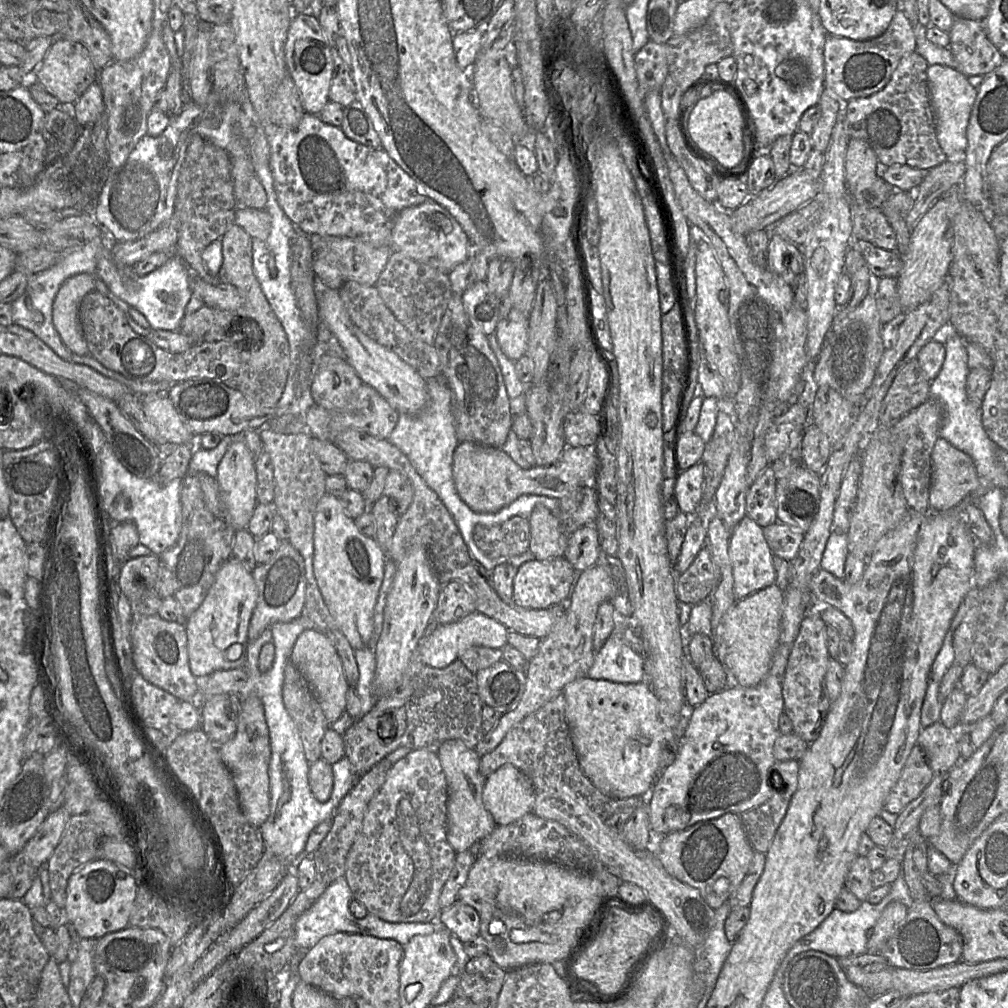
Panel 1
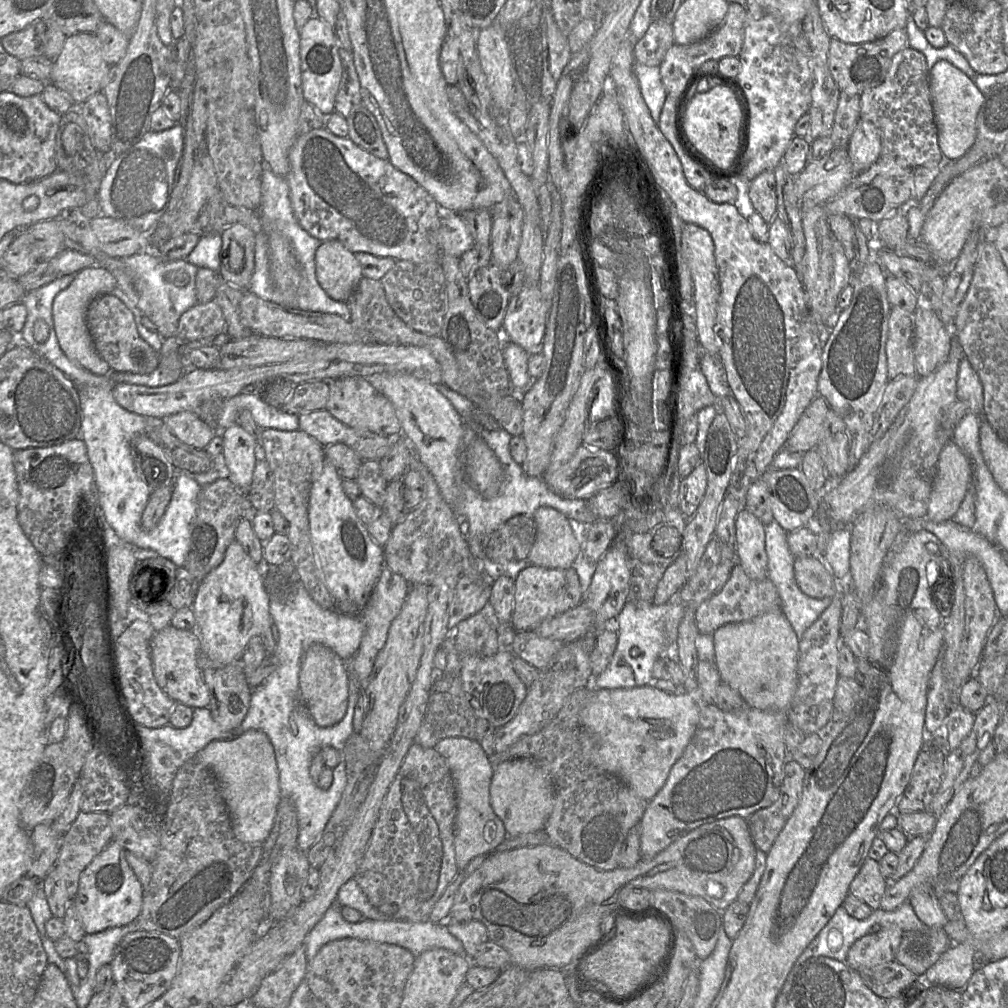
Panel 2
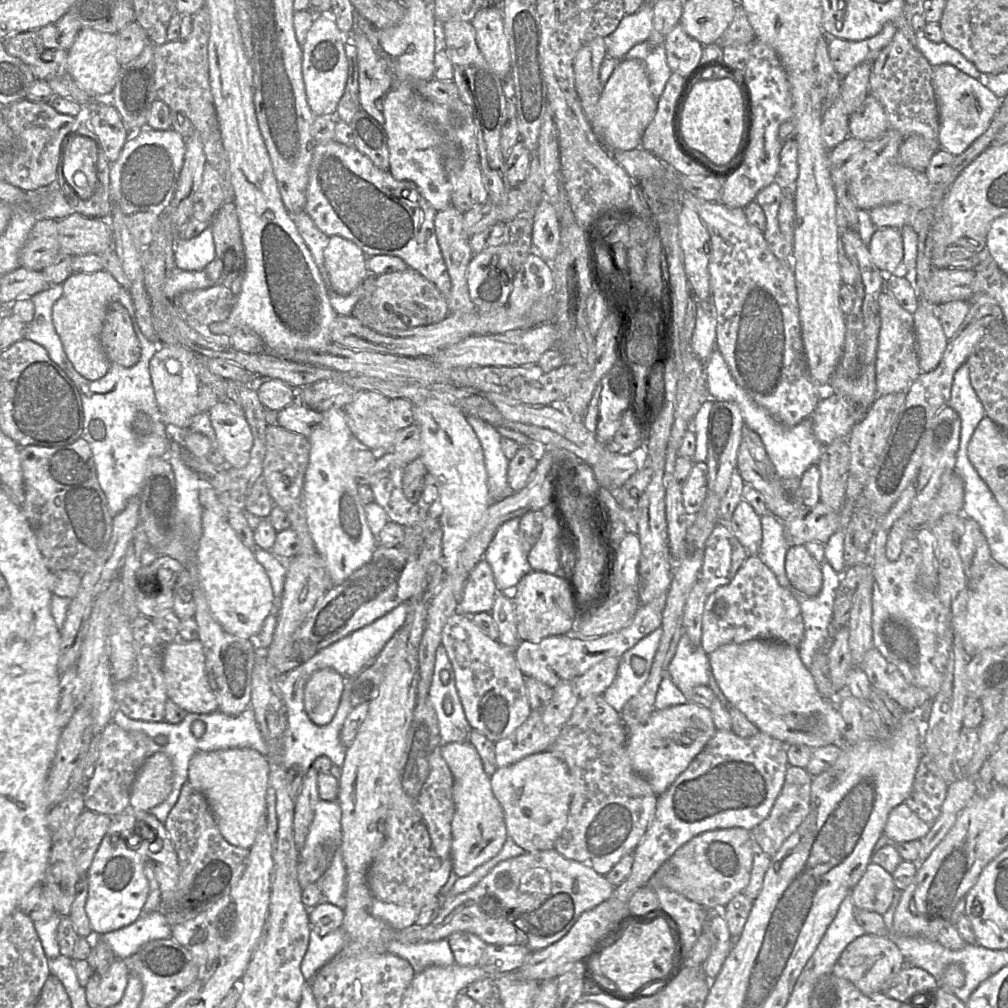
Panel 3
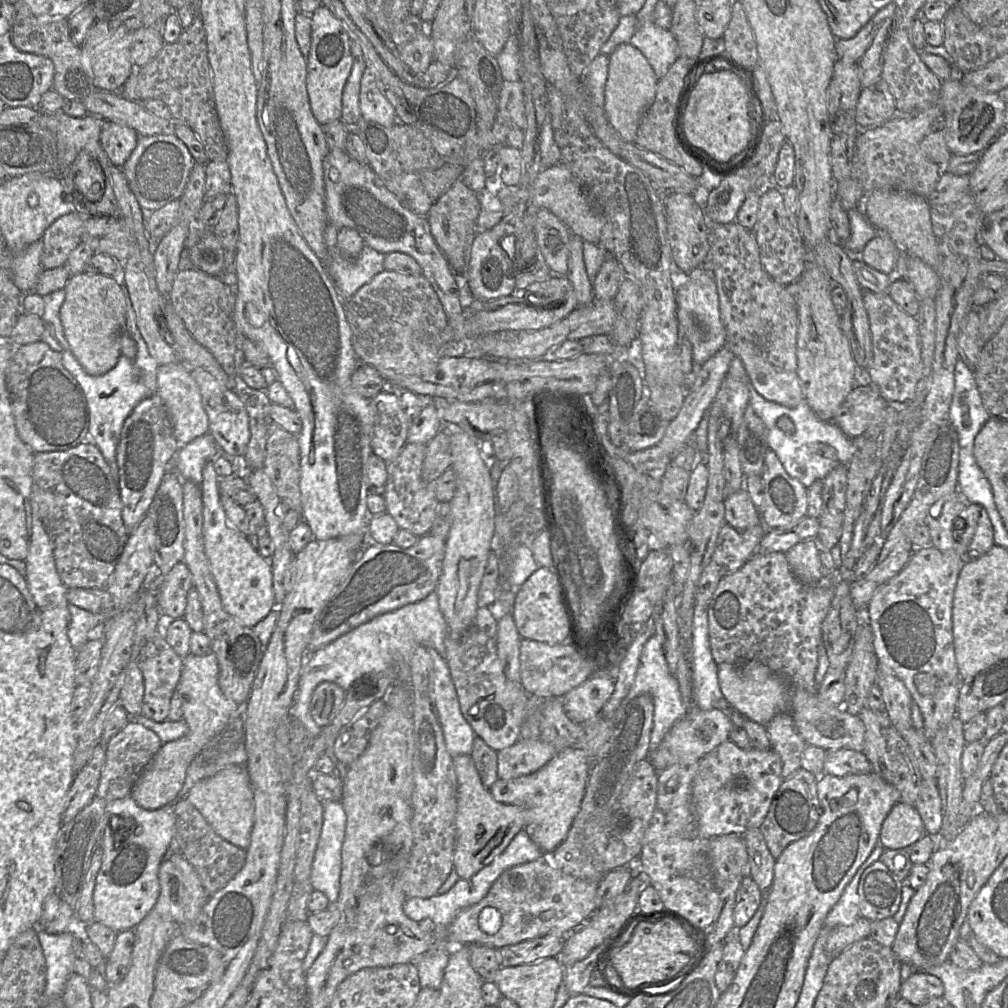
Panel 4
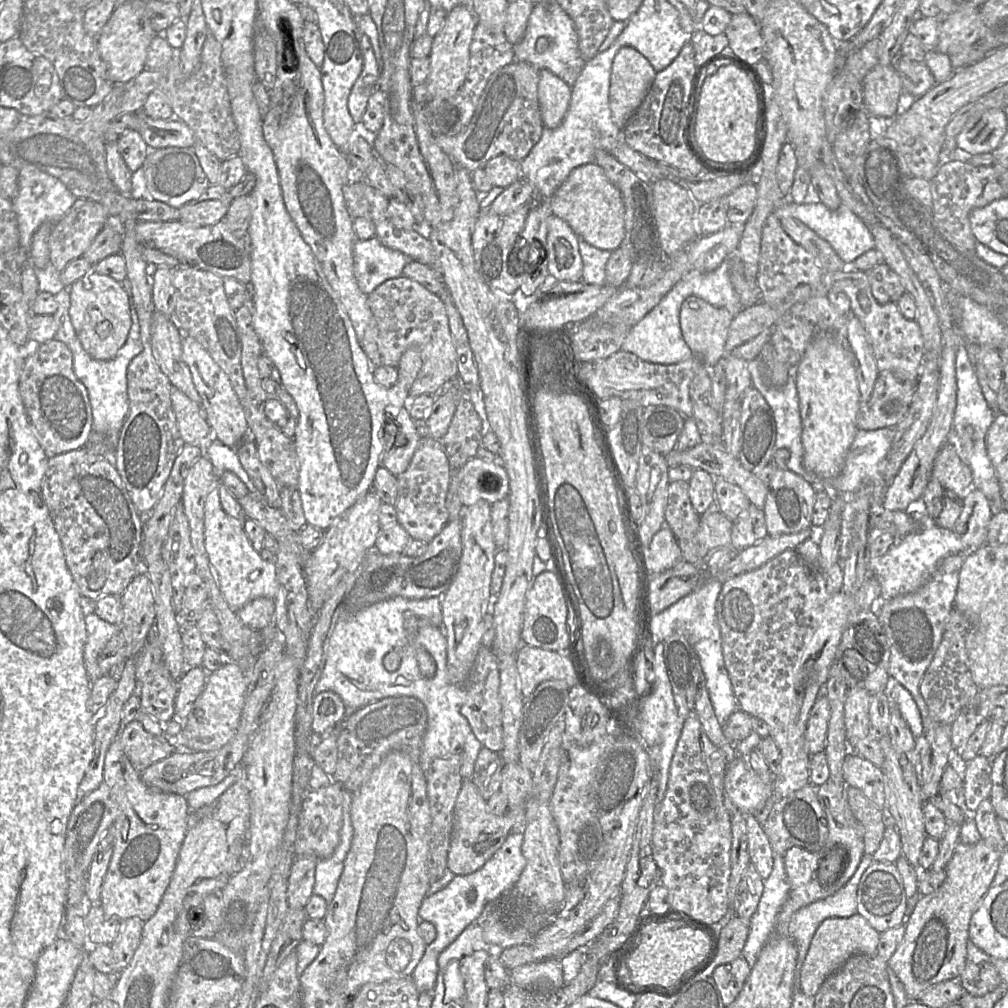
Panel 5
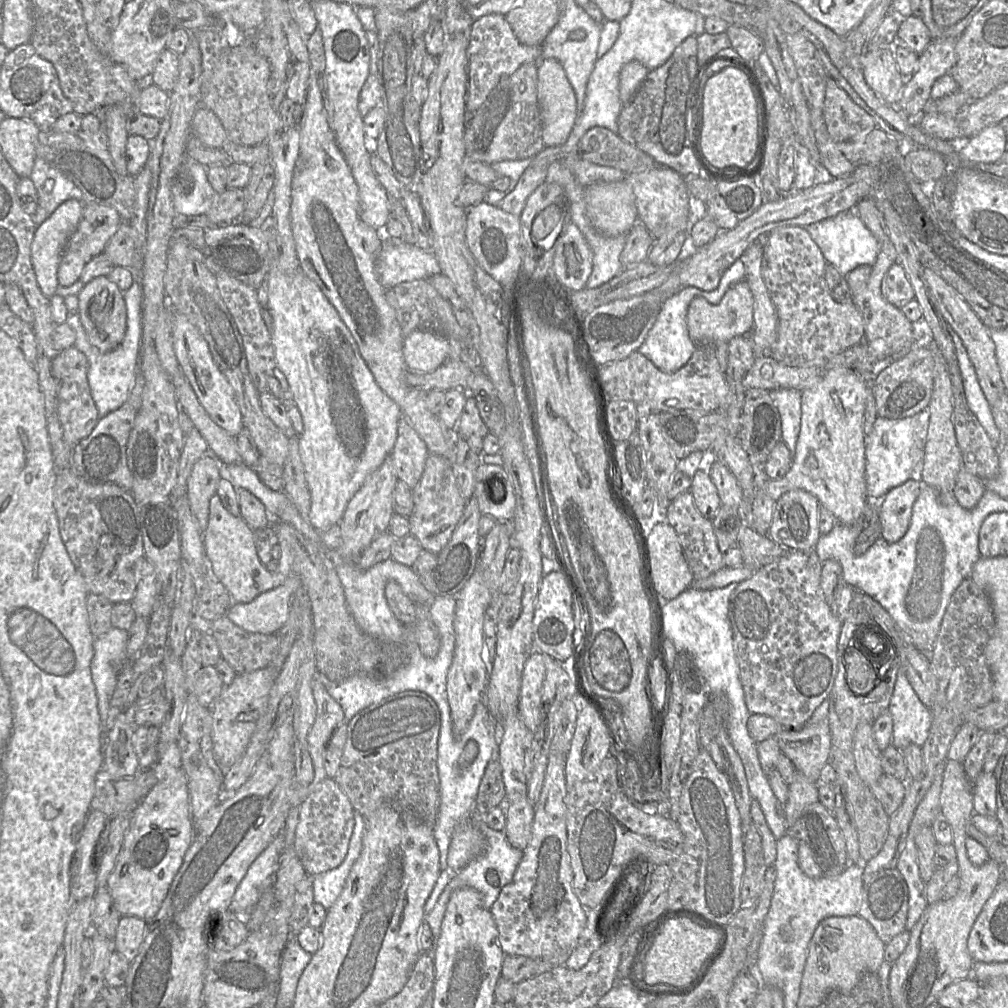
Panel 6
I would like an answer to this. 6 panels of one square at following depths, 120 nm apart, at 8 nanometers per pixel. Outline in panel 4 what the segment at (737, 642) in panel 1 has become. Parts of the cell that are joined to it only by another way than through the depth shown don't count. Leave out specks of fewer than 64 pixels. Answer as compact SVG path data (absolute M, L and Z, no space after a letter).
M751 662L743 666L718 664L718 680L724 698L749 720L766 727L776 715L789 712L799 735L807 745L824 750L863 751L865 728L858 716L849 714L842 707L824 702L818 693L809 694L803 690L792 693L788 684L761 662Z

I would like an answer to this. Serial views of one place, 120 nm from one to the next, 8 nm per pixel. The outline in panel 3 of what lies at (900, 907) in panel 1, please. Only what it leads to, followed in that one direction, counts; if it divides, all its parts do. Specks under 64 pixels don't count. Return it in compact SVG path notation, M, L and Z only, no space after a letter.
M865 933L845 947L832 969L832 974L848 980L863 994L869 995L880 992L882 985L903 966L903 955L891 938Z

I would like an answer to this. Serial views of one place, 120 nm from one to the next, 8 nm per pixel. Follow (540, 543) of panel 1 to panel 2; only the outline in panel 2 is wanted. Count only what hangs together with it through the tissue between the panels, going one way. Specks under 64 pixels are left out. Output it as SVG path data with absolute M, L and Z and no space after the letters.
M549 506L539 507L533 519L536 537L527 558L530 564L552 569L577 564L581 554L580 525Z

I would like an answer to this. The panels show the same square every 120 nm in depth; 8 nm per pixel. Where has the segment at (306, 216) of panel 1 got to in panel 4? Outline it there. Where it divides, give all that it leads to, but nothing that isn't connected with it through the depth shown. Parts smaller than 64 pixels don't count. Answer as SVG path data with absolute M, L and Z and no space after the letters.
M330 150L323 160L323 170L328 223L338 230L356 230L365 245L384 255L399 252L412 257L436 291L448 320L460 315L463 306L455 272L437 245L427 217L405 208L369 164L359 163L345 150Z

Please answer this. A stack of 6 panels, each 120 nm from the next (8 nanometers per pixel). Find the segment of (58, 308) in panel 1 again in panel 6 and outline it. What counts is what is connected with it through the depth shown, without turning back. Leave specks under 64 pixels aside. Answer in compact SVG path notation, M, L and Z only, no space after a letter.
M98 276L86 283L76 295L82 326L90 344L108 352L121 344L126 332L127 313L123 292L107 276Z

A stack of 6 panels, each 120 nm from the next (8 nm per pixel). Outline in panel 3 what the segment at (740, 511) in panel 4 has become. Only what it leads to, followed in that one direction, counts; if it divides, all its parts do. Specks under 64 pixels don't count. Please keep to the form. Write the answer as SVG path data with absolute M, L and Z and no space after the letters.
M742 499L739 502L728 522L728 527L749 556L759 553L762 539L760 516L747 501Z

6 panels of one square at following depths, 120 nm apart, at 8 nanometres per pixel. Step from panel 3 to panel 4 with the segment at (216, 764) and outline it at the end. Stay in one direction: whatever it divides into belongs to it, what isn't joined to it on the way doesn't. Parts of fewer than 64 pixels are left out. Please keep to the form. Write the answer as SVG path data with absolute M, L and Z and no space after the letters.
M245 765L227 766L215 775L198 781L190 789L186 799L197 808L219 836L241 849L249 847L255 806Z

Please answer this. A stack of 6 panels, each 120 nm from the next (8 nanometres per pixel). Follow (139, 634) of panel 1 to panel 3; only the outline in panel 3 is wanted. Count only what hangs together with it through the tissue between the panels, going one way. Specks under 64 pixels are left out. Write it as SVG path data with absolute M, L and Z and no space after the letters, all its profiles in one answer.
M177 638L166 644L162 670L169 699L187 713L208 714L218 710L216 697L209 685L205 668L204 648L200 639L185 641Z

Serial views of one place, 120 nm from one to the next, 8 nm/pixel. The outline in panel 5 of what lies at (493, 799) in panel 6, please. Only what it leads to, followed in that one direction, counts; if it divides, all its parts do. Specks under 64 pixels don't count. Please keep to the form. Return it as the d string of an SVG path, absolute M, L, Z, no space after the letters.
M482 746L474 764L472 780L484 800L500 790L503 761L499 753Z

